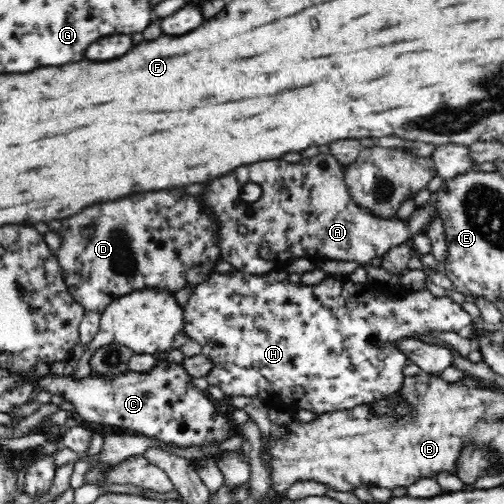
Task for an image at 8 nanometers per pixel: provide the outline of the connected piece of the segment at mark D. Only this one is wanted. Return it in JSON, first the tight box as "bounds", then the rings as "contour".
{"bounds":[57,190,223,314],"contour":[[[160,190],[160,192],[144,192],[144,194],[132,194],[132,198],[120,198],[114,202],[102,202],[102,204],[94,204],[86,210],[82,210],[80,214],[61,219],[59,227],[59,236],[61,238],[61,246],[58,249],[57,261],[62,267],[64,273],[64,282],[68,287],[69,293],[74,297],[74,300],[84,307],[86,311],[98,312],[102,314],[106,306],[114,302],[118,297],[125,294],[133,293],[134,291],[154,289],[156,291],[170,291],[175,293],[177,290],[185,286],[196,286],[202,284],[212,273],[217,272],[216,266],[223,258],[221,257],[221,250],[219,249],[218,221],[215,220],[213,212],[209,210],[209,206],[203,202],[201,195],[197,203],[197,194],[186,194],[184,198],[176,198],[172,192],[168,190]]]}

